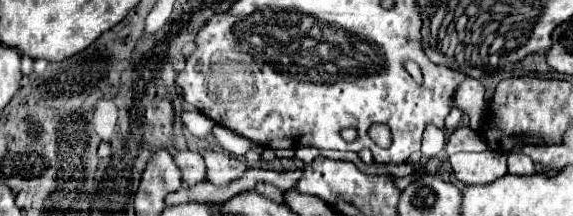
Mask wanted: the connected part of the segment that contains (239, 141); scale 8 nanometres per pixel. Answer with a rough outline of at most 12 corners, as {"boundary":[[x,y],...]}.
{"boundary":[[221,126],[213,128],[225,152],[243,156],[249,150],[263,154],[263,146],[249,142]]}

